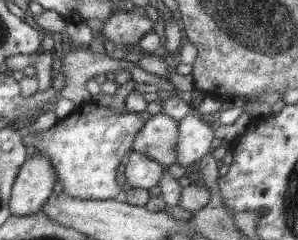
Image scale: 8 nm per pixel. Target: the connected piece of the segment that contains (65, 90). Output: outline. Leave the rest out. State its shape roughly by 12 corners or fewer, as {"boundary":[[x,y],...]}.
{"boundary":[[76,49],[63,57],[64,86],[57,91],[79,104],[90,101],[86,81],[114,73],[112,57]]}

